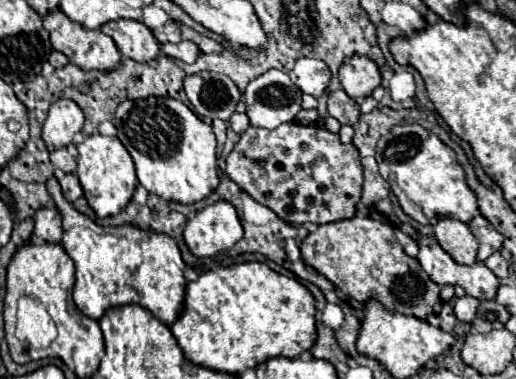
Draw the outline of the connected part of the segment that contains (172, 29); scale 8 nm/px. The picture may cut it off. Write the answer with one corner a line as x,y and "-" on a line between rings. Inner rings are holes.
174,20
166,22
162,28
154,30
154,38
158,42
180,42
180,30
178,30
178,24

